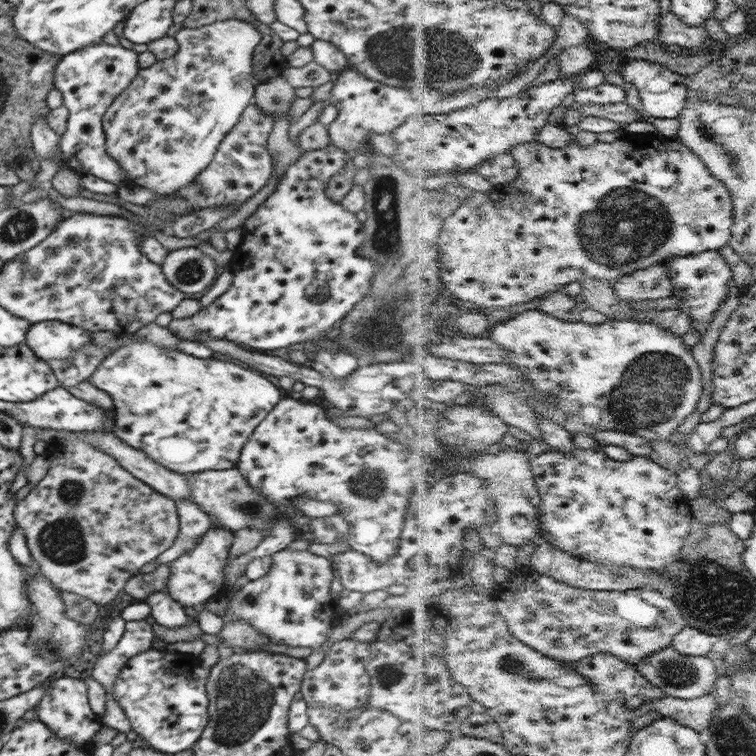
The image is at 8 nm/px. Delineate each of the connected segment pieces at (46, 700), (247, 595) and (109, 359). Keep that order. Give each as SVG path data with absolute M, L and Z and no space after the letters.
M60 675L51 680L44 698L34 706L34 709L37 711L38 720L52 729L52 733L56 733L60 739L74 738L74 743L80 747L80 750L88 747L91 752L94 752L95 745L92 737L101 727L102 715L95 714L90 709L86 692L88 692L88 684L84 679Z
M280 550L272 555L273 561L271 570L258 578L256 581L248 581L233 594L229 600L225 612L230 616L230 620L248 620L252 628L268 636L273 642L286 644L286 646L300 646L300 648L317 649L325 644L333 628L334 612L331 592L331 582L334 580L333 566L330 560L311 554L307 550Z
M140 337L130 339L126 345L108 354L89 380L96 388L108 392L114 402L116 420L111 430L116 438L181 475L236 467L241 450L255 428L285 395L254 368L216 355L212 359L196 358Z

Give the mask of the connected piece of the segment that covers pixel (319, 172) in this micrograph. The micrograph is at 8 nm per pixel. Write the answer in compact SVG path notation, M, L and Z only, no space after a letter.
M331 144L320 150L304 151L293 164L286 167L284 177L274 193L262 202L243 223L241 243L244 254L242 270L233 268L232 285L210 305L202 307L190 317L173 318L168 329L182 341L192 341L195 335L226 339L236 344L245 344L255 352L275 348L299 347L312 344L325 331L342 318L368 294L370 280L376 270L374 260L363 254L366 238L365 223L356 219L356 214L347 211L341 203L326 198L325 188L330 178L341 172L350 154Z

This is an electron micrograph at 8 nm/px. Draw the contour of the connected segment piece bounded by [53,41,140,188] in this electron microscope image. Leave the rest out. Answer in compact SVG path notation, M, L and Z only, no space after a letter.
M102 41L65 55L56 66L53 85L62 94L63 106L70 113L59 149L62 160L79 176L97 176L116 184L118 188L122 185L127 188L131 186L128 184L128 174L106 152L106 138L101 121L114 99L138 75L138 56L133 50L126 50L121 45L110 46Z

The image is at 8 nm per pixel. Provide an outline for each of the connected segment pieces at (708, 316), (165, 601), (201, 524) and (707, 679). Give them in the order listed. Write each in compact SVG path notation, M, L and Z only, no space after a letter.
M709 250L706 252L688 256L675 257L668 261L670 278L674 280L674 294L681 298L681 309L691 315L692 323L690 330L702 330L701 336L708 334L712 322L718 316L718 310L724 306L732 282L735 282L733 266L720 250Z
M166 590L154 592L144 600L150 606L150 614L158 624L168 628L188 624L189 613L176 600L173 600Z
M190 500L175 502L179 516L179 534L172 547L154 560L159 566L176 561L180 556L194 551L206 532L214 526L214 521L198 504Z
M674 644L664 648L662 652L652 654L648 660L640 662L638 668L655 686L664 689L667 695L677 700L702 698L706 694L712 694L719 678L714 655L690 656L680 652Z

